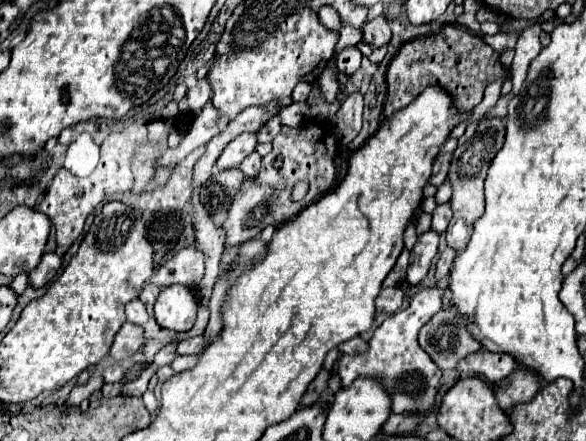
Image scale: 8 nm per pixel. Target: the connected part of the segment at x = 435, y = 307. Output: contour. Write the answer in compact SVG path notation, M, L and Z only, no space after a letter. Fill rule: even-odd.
M422 288L410 302L408 308L388 316L374 332L368 342L370 348L364 354L344 354L338 360L338 376L342 386L348 386L356 376L376 376L382 380L386 390L392 396L392 412L394 414L420 414L426 416L434 404L434 396L440 388L442 372L432 362L432 358L418 346L418 330L442 310L442 294L440 288Z

